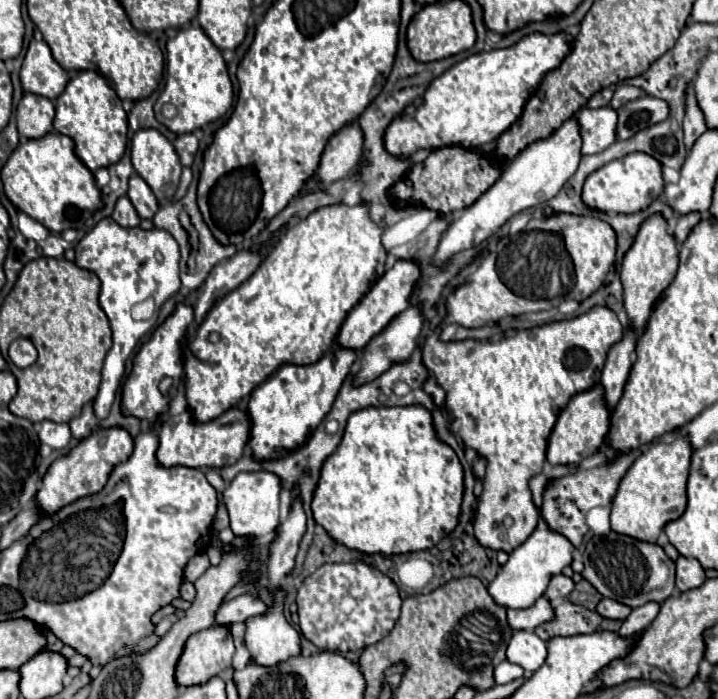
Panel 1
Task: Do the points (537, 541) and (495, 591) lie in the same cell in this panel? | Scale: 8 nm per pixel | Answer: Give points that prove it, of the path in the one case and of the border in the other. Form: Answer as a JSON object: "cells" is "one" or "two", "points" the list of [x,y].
{"cells":"one","points":[[515,564]]}

